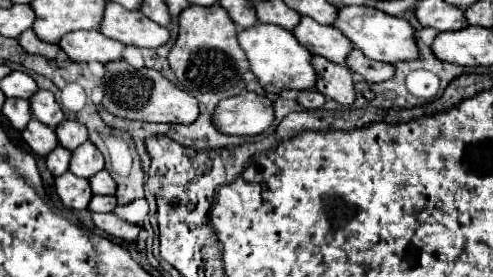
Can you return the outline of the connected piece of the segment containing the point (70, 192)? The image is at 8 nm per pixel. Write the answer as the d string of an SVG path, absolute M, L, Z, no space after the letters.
M64 173L60 177L56 177L56 193L60 195L62 203L70 209L88 209L90 205L90 197L92 197L92 189L90 189L90 181L88 179L80 179L74 173Z

